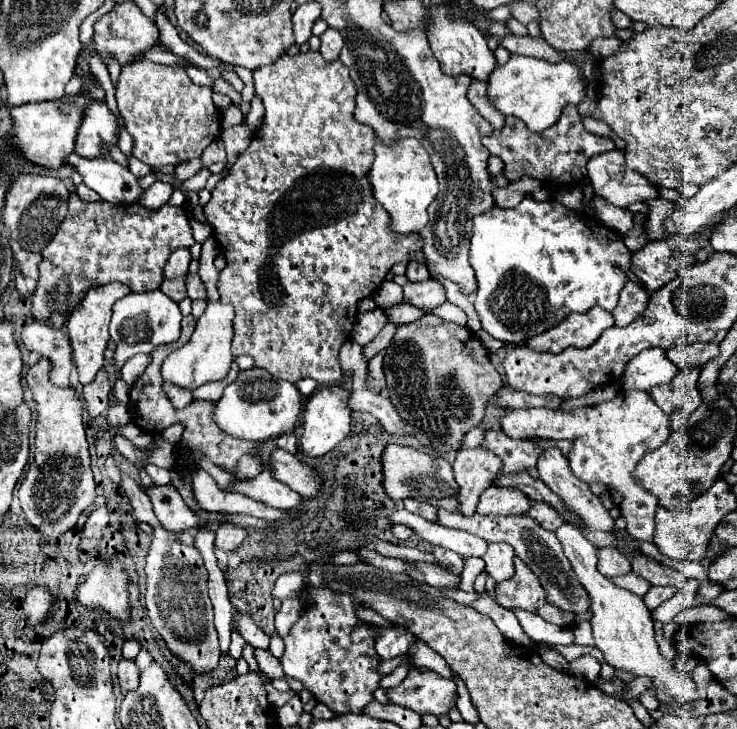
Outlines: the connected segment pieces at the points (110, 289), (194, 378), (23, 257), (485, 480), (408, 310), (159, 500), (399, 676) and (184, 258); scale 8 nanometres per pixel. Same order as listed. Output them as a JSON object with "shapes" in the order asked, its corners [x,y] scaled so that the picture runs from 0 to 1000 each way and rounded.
{"shapes":[[[[148,388],[140,394],[129,394],[115,405],[113,416],[99,427],[99,432],[91,443],[91,457],[94,457],[94,468],[96,468],[96,479],[99,479],[99,498],[107,509],[110,528],[123,525],[129,520],[132,509],[140,503],[140,481],[145,476],[145,468],[148,468],[151,421],[159,410],[164,410],[175,402],[178,402],[178,396],[167,388]]],[[[284,413],[278,429],[267,438],[265,457],[240,481],[235,481],[218,501],[218,517],[246,534],[267,534],[275,525],[305,520],[313,506],[313,468],[316,468],[316,421],[297,413]]],[[[23,344],[20,347],[20,361],[26,366],[26,372],[31,374],[31,380],[39,380],[39,383],[50,383],[53,380],[53,372],[50,372],[50,364],[56,358],[56,350],[53,347],[42,347],[42,344]]],[[[655,613],[620,621],[615,632],[617,660],[623,665],[620,704],[645,704],[650,679],[666,665],[666,657],[674,652],[674,641],[680,641],[680,630],[672,630],[672,624]]],[[[544,413],[539,418],[531,418],[531,421],[520,421],[520,429],[522,429],[525,440],[528,443],[536,443],[539,449],[552,446],[552,443],[560,443],[563,438],[571,435],[571,429],[566,427],[566,421],[555,418],[550,413]]],[[[227,664],[221,668],[208,665],[208,668],[199,668],[194,674],[205,684],[208,701],[216,712],[216,720],[224,728],[243,731],[269,722],[270,708],[250,690],[235,665]]],[[[558,907],[544,909],[544,912],[541,912],[541,915],[533,920],[533,923],[522,926],[522,929],[517,931],[517,942],[520,942],[520,945],[525,945],[525,942],[536,942],[536,940],[541,940],[541,937],[550,931],[550,926],[552,926],[555,912],[558,912]]],[[[256,342],[235,344],[235,350],[229,353],[229,358],[224,361],[224,369],[221,369],[221,380],[224,380],[224,383],[237,383],[237,380],[248,380],[248,377],[254,377],[254,366],[256,366],[256,358],[259,358]]]]}

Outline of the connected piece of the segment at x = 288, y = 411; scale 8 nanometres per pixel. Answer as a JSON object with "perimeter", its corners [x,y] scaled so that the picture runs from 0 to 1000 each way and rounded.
{"perimeter":[[[354,503],[324,509],[322,520],[303,534],[289,561],[289,578],[313,599],[332,605],[360,605],[370,597],[395,594],[400,588],[403,564],[408,561],[408,539],[398,525],[365,514]]]}

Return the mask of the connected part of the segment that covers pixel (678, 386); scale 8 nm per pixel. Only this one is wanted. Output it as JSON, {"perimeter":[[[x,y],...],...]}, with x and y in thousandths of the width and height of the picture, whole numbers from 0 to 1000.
{"perimeter":[[[932,506],[916,514],[913,523],[886,531],[881,539],[889,553],[908,569],[910,591],[924,588],[940,564],[951,556],[951,542],[946,534],[948,506]]]}

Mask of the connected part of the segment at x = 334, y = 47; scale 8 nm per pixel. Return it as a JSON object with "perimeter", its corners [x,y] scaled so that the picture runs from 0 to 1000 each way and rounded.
{"perimeter":[[[444,40],[438,48],[436,48],[436,75],[444,81],[444,84],[455,84],[460,81],[460,70],[465,64],[465,51],[457,40]]]}

